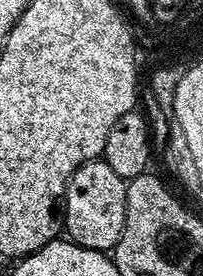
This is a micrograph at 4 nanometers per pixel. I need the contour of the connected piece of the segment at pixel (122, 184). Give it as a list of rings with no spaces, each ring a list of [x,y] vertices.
[[[104,158],[92,159],[84,163],[79,169],[75,169],[75,173],[69,179],[69,188],[67,188],[63,196],[64,234],[81,247],[106,253],[112,252],[123,233],[123,225],[125,224],[126,186],[126,180],[122,179],[119,173],[115,173],[115,169],[111,169],[111,165],[107,165]]]

